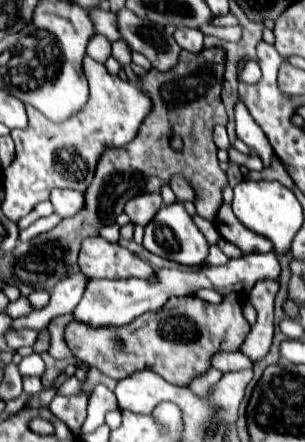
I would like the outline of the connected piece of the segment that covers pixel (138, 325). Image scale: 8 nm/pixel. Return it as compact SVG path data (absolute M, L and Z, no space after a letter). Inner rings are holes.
M228 293L218 305L196 297L170 297L170 301L166 301L166 305L160 311L148 311L122 327L90 327L82 321L70 321L66 325L64 338L78 359L88 363L90 367L96 367L106 377L122 379L138 369L154 369L156 373L166 377L166 381L184 387L192 377L204 373L210 367L208 357L212 353L238 351L248 331L250 325L242 313L242 293Z

